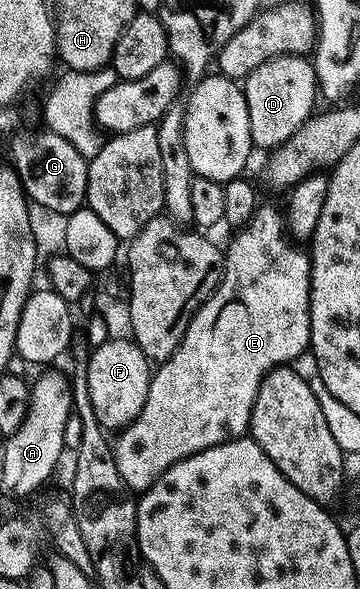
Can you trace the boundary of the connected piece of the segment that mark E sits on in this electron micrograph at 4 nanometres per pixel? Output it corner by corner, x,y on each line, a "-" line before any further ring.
259,205
254,215
250,218
245,226
237,231
238,234
227,245
224,250
224,269
222,272
222,280
218,283
218,287
214,289
213,294
199,306
195,314
191,314
190,323
184,332
182,341
178,343
177,350
174,351
172,357
166,359
153,371
150,387
148,388
148,396
144,408
138,413
135,422
131,422
125,430
117,435
118,443
114,442
112,446
112,457
114,460
114,469
120,475
123,483
130,482
130,486
137,492
144,492
147,487
159,478
164,472
168,472
168,468
172,468
172,464
176,464
180,460
184,460
193,454
204,452
208,448
218,446
221,442
228,442
235,438
241,438
249,431
250,417
253,412
253,404
257,398
258,389
261,387
262,381
266,378
271,370
278,367
285,367
290,362
290,354
307,353
308,350
308,254
305,249
290,250
290,242
282,235
282,229
287,229
288,222
284,217
283,211
278,210
274,206

